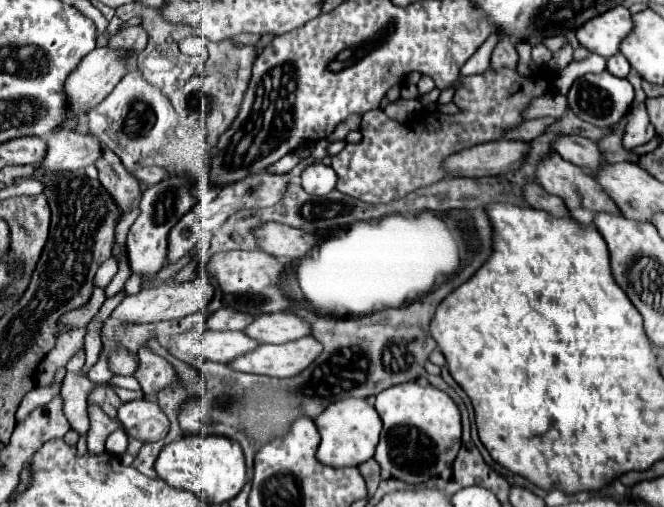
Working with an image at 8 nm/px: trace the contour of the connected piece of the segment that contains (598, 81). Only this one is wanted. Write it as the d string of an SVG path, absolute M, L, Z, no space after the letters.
M607 70L599 72L599 74L585 74L585 76L577 78L567 94L569 94L567 102L569 102L569 108L573 110L573 114L599 128L615 126L629 112L631 102L633 102L633 86L629 84L629 80L621 80L613 74L609 74Z

